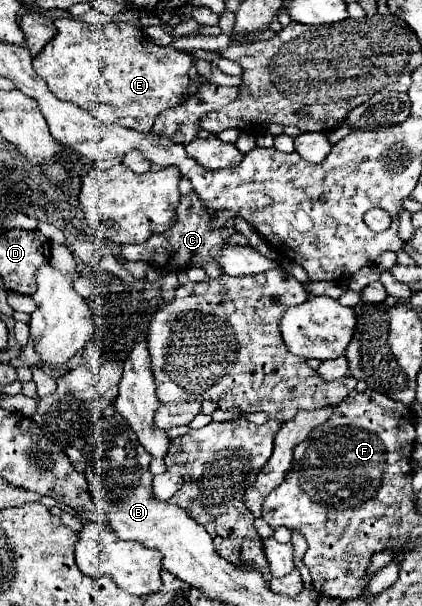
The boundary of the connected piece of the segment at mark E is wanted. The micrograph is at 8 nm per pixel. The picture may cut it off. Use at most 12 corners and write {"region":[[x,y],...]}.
{"region":[[55,19],[33,59],[61,101],[149,133],[193,57],[129,23]]}

